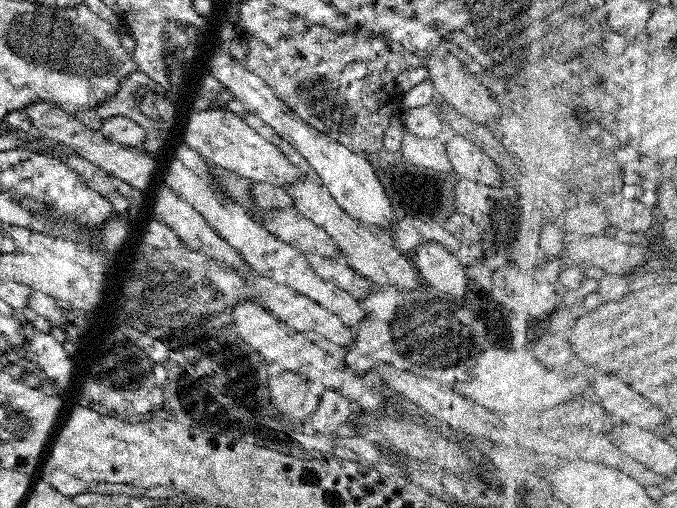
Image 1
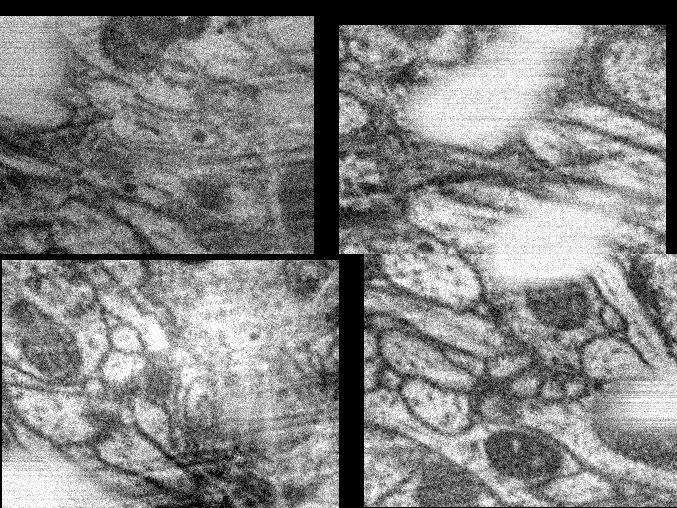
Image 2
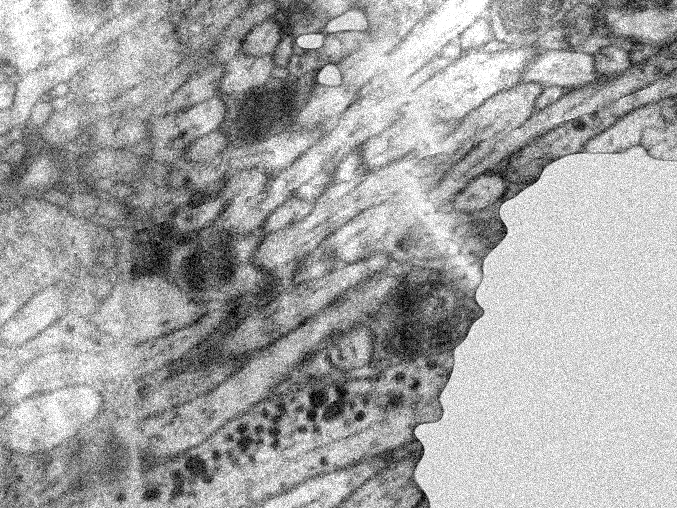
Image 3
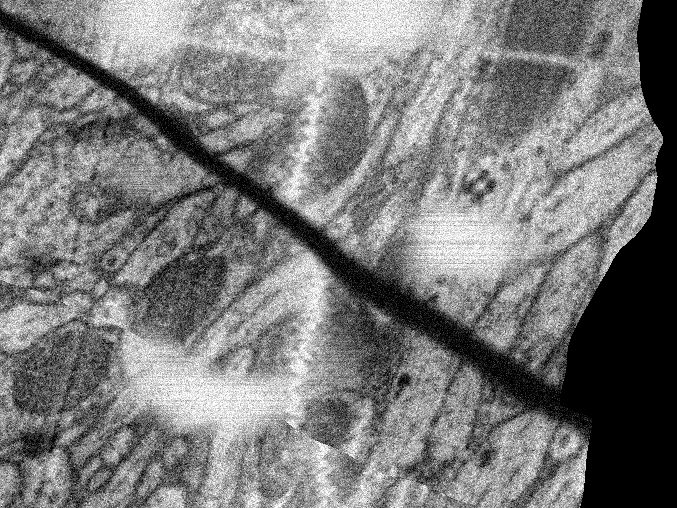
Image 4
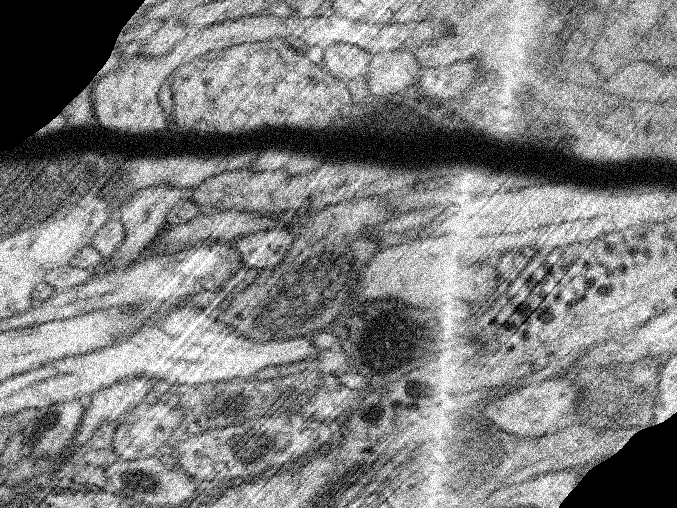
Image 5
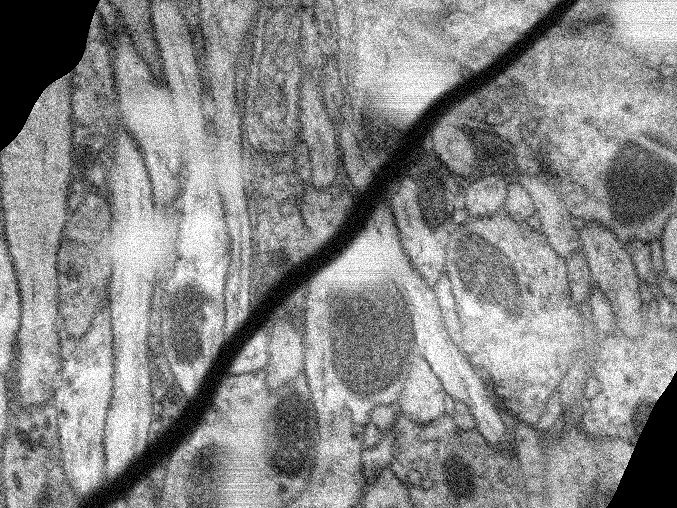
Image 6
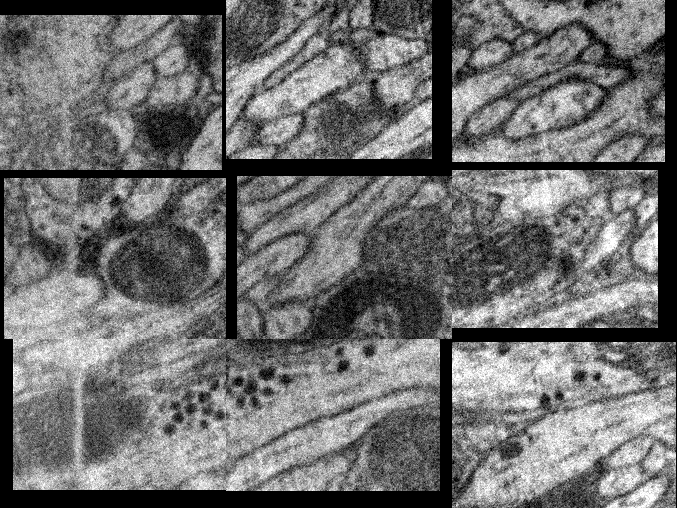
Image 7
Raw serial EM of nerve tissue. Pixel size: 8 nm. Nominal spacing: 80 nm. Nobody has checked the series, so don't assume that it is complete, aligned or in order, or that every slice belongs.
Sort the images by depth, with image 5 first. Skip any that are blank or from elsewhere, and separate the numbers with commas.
5, 3, 1, 7, 4, 2, 6

